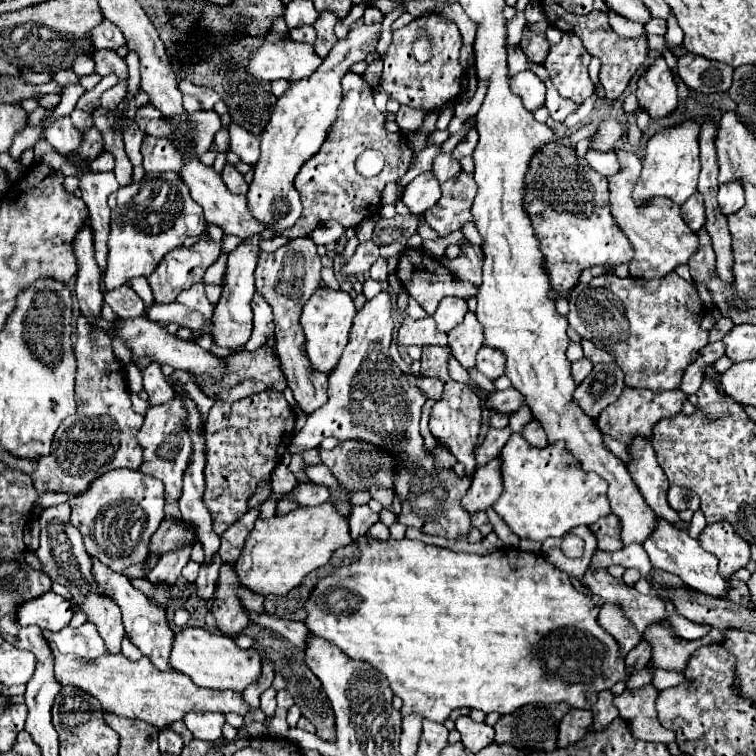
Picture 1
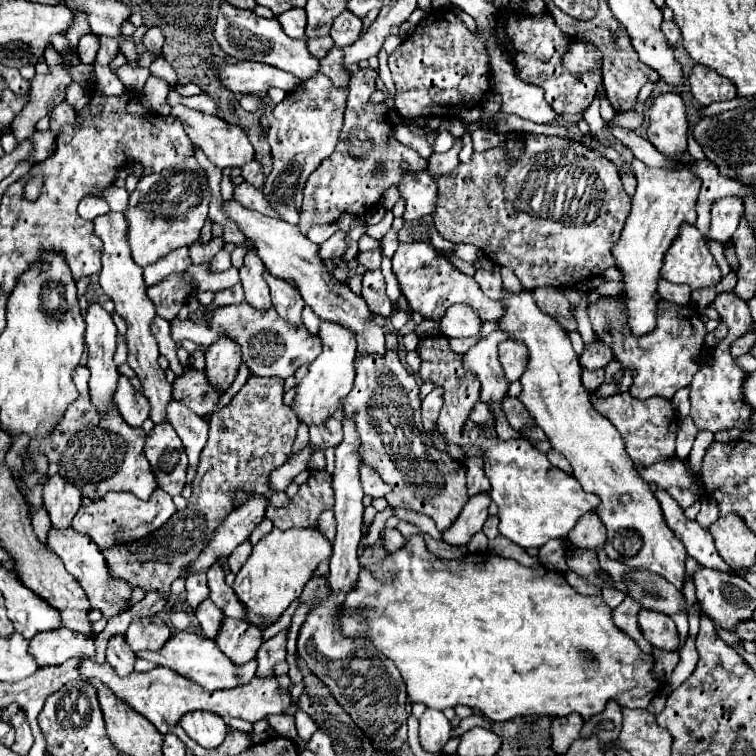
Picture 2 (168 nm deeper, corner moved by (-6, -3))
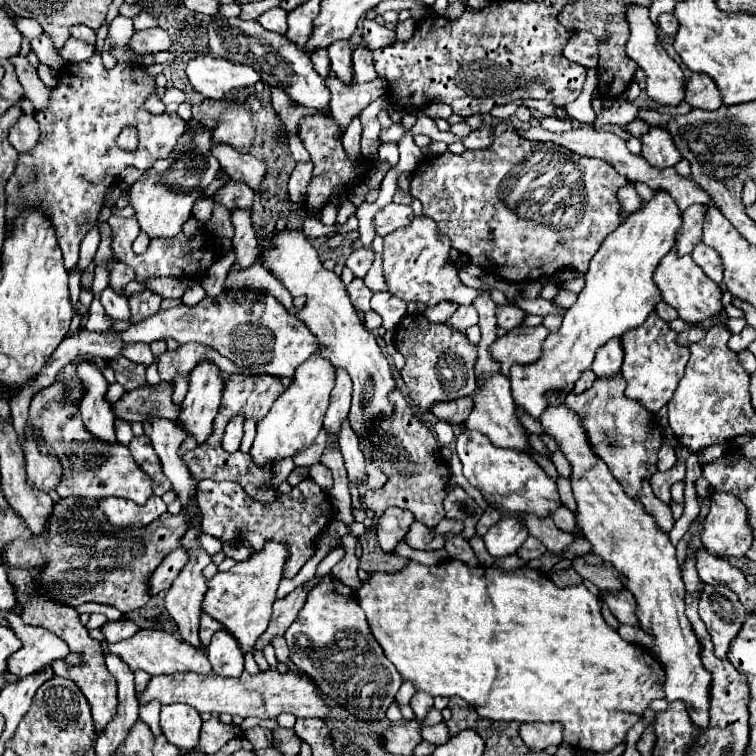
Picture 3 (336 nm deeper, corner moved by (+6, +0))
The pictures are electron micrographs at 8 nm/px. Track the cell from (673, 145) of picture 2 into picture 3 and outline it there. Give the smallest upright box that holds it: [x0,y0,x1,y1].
[642,127,682,169]

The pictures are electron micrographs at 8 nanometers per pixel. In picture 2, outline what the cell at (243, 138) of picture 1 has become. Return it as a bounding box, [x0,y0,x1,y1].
[242,158,264,188]

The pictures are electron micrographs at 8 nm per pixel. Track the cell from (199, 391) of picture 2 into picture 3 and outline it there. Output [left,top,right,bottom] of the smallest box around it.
[114,383,180,423]

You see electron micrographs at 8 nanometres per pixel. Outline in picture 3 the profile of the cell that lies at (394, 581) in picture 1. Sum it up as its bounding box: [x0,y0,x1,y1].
[356,559,664,753]

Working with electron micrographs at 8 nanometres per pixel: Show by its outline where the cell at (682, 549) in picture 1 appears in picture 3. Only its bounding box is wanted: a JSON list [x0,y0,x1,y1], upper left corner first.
[700,585,744,659]

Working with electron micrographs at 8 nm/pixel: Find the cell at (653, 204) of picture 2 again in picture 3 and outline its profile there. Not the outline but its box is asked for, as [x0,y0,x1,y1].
[508,191,682,421]

